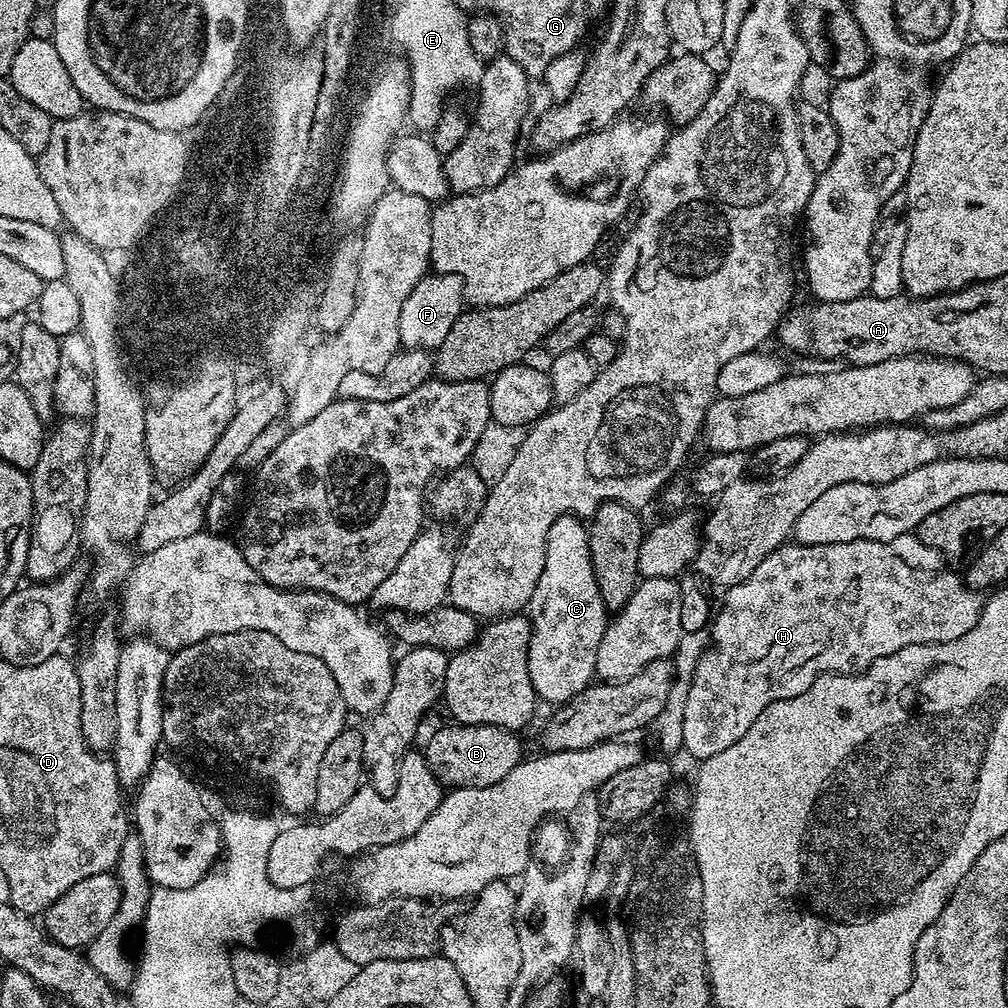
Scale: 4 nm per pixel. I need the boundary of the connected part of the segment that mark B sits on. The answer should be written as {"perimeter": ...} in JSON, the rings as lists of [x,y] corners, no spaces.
{"perimeter":[[[448,722],[445,728],[438,729],[429,738],[428,745],[422,748],[422,755],[434,778],[438,778],[445,789],[485,788],[494,786],[494,782],[502,782],[502,778],[525,759],[526,752],[516,736],[519,735],[515,731],[498,726]]]}

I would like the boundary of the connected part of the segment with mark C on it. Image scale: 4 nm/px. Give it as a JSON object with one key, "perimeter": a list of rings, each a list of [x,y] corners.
{"perimeter":[[[559,516],[554,526],[550,526],[542,578],[534,586],[526,615],[532,621],[528,647],[530,682],[543,703],[545,700],[551,706],[565,704],[593,683],[598,646],[602,646],[602,636],[610,621],[609,610],[594,578],[588,529],[581,517]]]}

